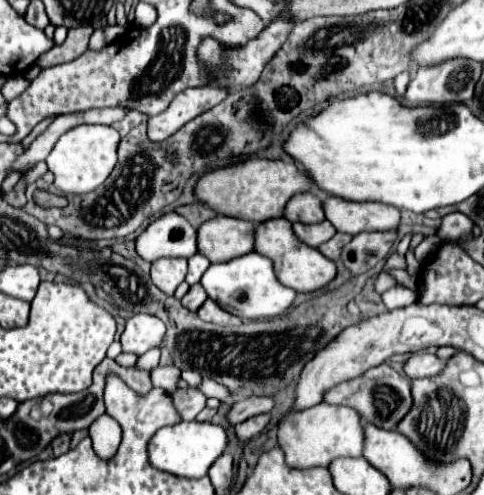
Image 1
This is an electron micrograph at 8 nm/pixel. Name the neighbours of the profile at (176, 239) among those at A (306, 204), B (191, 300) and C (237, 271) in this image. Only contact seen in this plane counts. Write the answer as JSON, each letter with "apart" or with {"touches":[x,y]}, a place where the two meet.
{"A":"apart","B":"apart","C":"apart"}

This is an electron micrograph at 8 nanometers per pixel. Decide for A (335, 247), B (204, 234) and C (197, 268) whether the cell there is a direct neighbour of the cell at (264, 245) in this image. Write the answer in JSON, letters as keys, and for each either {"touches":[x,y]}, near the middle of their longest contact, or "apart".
{"A":{"touches":[326,256]},"B":{"touches":[253,236]},"C":"apart"}

